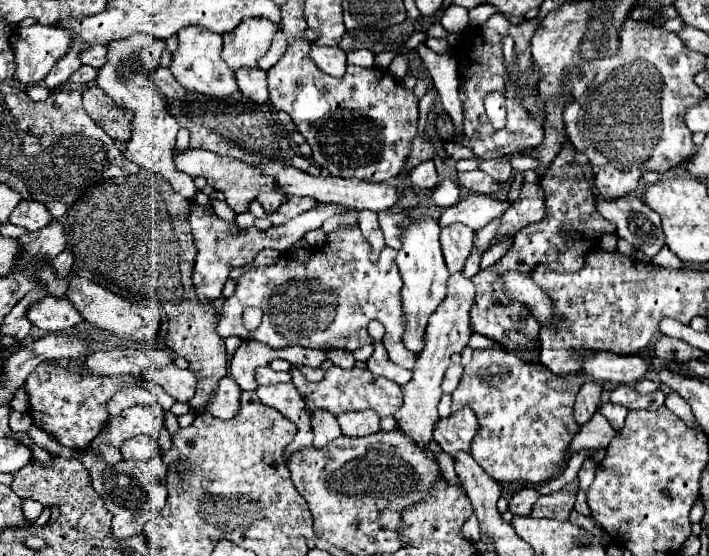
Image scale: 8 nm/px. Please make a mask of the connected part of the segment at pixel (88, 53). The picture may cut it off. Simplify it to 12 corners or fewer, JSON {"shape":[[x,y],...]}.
{"shape":[[104,46],[80,52],[84,64],[100,68],[106,60]]}

